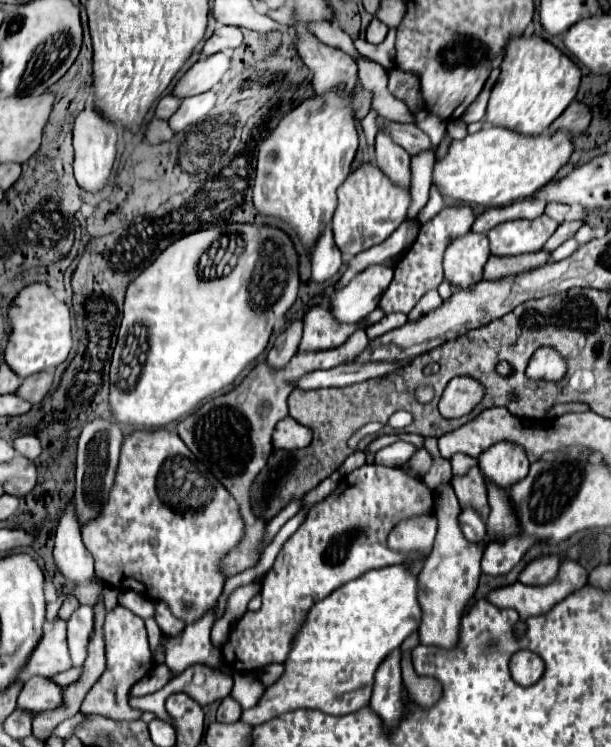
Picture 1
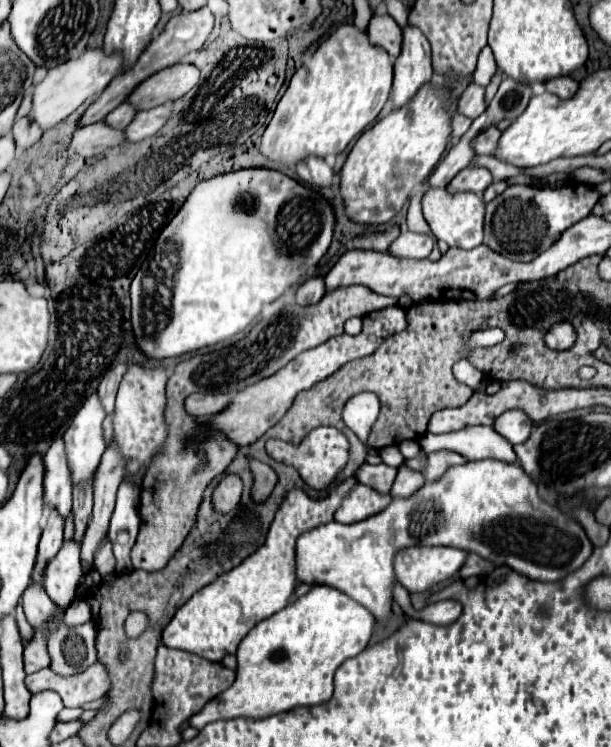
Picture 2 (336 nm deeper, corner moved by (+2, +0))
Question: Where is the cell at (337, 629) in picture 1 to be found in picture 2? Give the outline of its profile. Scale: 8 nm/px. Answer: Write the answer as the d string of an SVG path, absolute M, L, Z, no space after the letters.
M313 586L305 596L297 598L271 618L261 620L239 644L237 650L237 678L229 690L225 690L217 700L211 700L199 714L191 716L189 724L195 728L205 728L209 722L221 718L265 718L269 714L287 712L297 706L317 706L331 700L333 694L333 674L347 660L363 652L371 640L375 618L373 614L353 602L349 596L329 586Z

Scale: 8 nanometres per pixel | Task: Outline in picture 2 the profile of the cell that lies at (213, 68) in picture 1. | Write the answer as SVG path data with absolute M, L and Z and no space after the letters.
M179 62L163 72L157 72L155 76L149 76L149 80L133 90L127 102L131 102L137 110L149 110L185 96L185 92L195 88L197 82L199 68L189 62Z

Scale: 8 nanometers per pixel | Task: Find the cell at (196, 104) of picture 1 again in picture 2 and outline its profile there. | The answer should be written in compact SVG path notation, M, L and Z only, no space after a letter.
M163 104L151 110L143 110L135 116L135 120L125 128L125 136L129 142L141 142L149 136L155 136L157 128L165 126L169 116L173 114L173 104Z

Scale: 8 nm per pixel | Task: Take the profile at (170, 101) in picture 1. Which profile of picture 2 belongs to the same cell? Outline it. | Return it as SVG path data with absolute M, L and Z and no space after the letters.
M123 102L121 106L117 106L107 118L105 118L105 122L111 126L113 124L113 128L125 128L127 124L131 124L131 120L133 120L133 116L137 114L139 110L135 110L129 102Z

